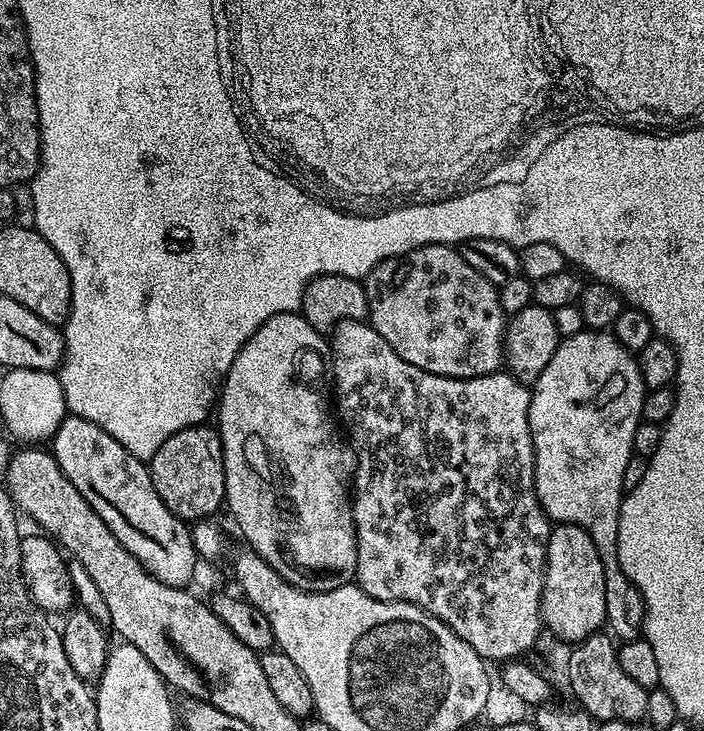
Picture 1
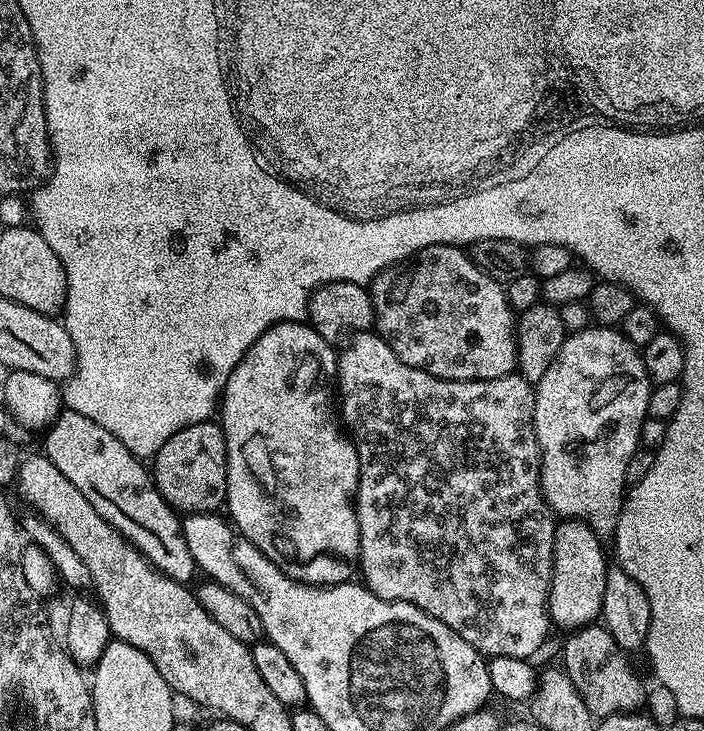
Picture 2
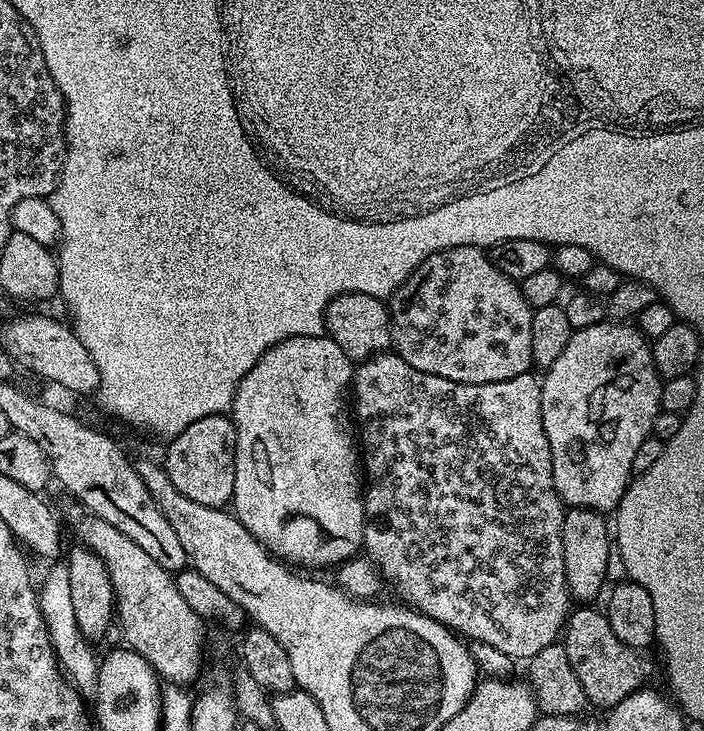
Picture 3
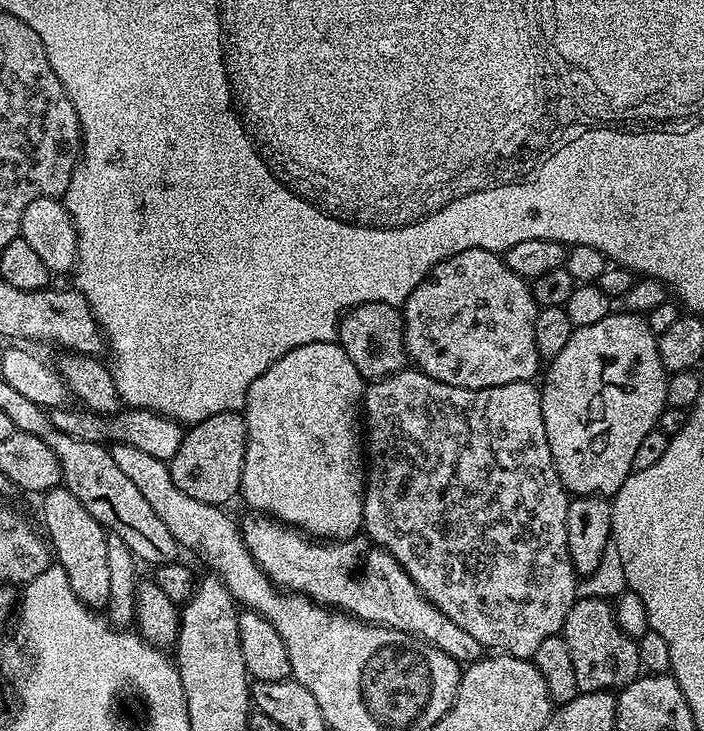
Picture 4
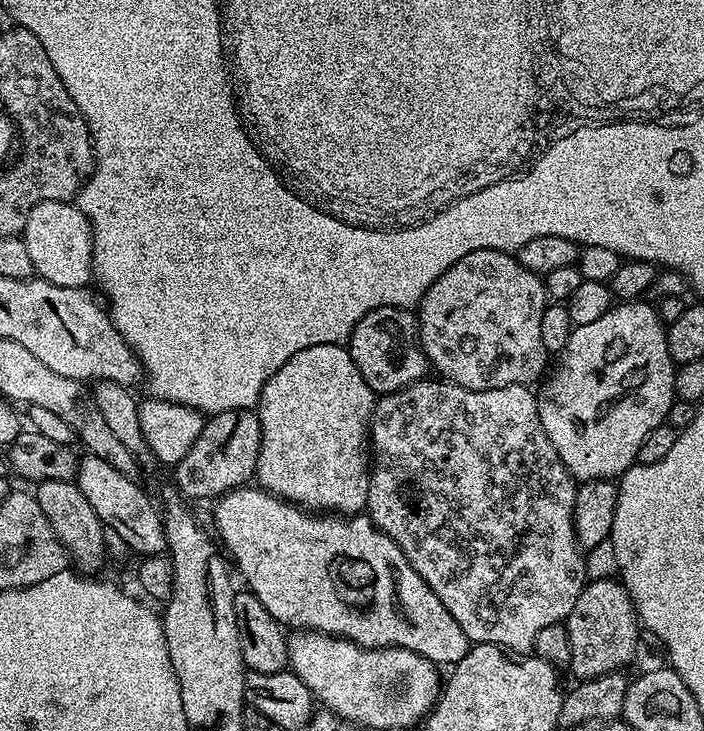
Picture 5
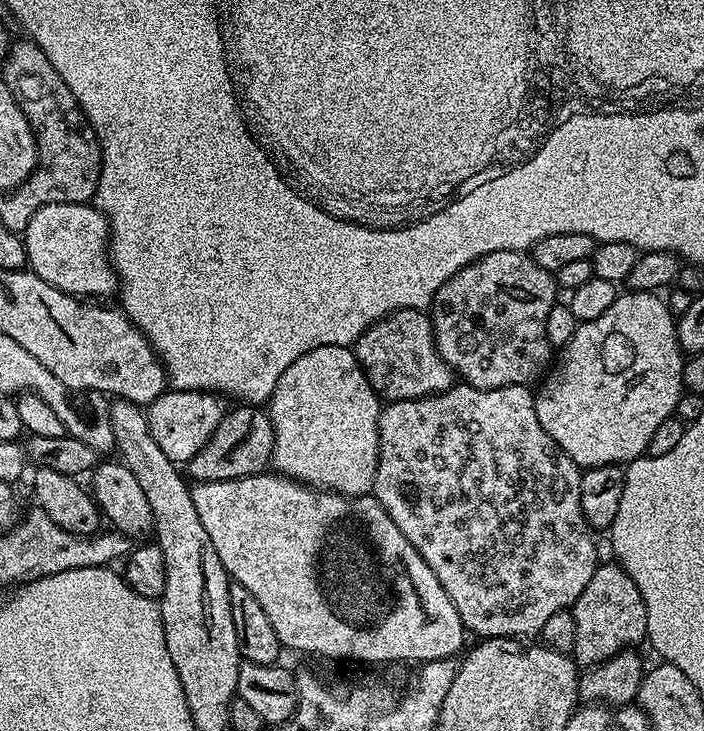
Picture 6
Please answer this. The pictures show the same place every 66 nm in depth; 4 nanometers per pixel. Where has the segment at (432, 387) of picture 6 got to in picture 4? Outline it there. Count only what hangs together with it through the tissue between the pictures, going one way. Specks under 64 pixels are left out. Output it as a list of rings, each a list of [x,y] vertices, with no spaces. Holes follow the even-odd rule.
[[[366,302],[349,308],[340,318],[338,343],[368,382],[405,371],[409,363],[404,348],[404,317],[399,307],[389,303]]]

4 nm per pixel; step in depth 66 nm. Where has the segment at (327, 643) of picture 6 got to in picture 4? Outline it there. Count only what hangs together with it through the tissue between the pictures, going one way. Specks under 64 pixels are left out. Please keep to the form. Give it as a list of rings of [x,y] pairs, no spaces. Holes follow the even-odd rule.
[[[248,514],[243,521],[239,521],[240,537],[244,539],[246,550],[254,558],[254,562],[267,575],[268,579],[276,585],[277,589],[287,590],[292,594],[299,594],[314,600],[325,608],[339,610],[365,624],[381,624],[383,628],[393,628],[407,632],[409,636],[415,636],[432,644],[438,650],[450,654],[457,664],[467,666],[481,659],[482,645],[478,638],[473,638],[462,630],[462,626],[454,626],[438,606],[434,606],[414,586],[414,582],[400,563],[391,556],[385,548],[375,547],[367,535],[357,534],[350,540],[337,540],[335,542],[310,542],[305,533],[289,528],[281,524],[279,520],[263,514]]]

